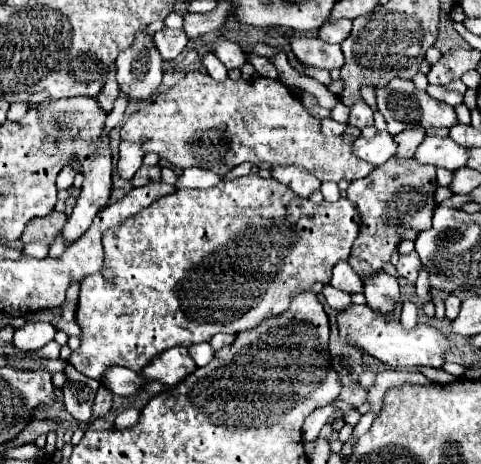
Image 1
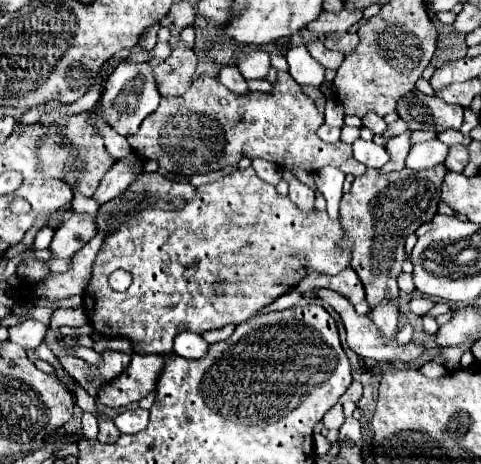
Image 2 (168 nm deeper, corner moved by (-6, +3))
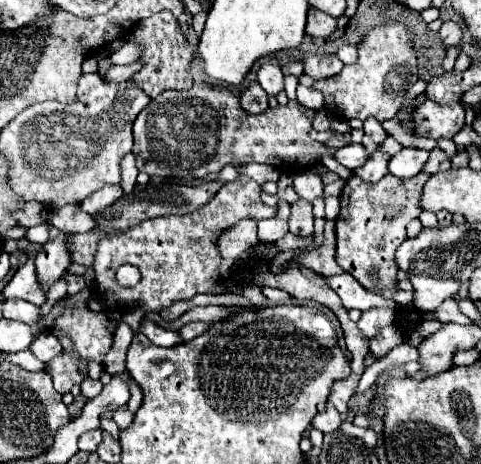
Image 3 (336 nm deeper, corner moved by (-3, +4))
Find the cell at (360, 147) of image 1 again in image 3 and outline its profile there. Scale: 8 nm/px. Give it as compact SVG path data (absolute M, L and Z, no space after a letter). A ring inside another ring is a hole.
M349 143L341 149L337 149L337 157L335 157L341 165L345 165L347 169L357 169L361 165L365 165L369 161L369 153L365 149L365 145L361 143Z

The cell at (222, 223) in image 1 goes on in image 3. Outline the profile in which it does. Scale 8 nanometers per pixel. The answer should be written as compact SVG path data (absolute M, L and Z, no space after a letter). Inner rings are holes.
M239 173L239 177L227 181L205 207L199 207L189 215L145 219L121 235L101 239L93 265L97 283L95 295L107 299L111 293L117 297L121 309L141 307L147 313L161 313L175 301L187 301L195 295L217 295L215 285L223 279L223 257L217 237L243 219L261 221L273 217L277 217L277 207L269 207L261 201L261 185ZM125 263L135 265L141 271L141 281L135 287L121 287L115 281L115 271Z

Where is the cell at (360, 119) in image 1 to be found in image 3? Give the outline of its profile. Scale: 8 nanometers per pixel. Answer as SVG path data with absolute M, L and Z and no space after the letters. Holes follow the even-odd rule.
M369 117L369 119L365 119L365 123L363 123L365 127L365 133L375 141L375 143L383 143L385 141L385 137L387 137L387 133L385 133L385 129L381 127L381 123L375 119L375 117Z

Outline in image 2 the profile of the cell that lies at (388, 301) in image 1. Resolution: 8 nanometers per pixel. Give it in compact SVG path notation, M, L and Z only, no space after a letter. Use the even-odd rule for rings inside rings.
M396 302L396 306L392 306L392 304L378 306L378 310L374 310L374 314L372 314L372 320L380 328L380 334L384 338L396 336L396 332L398 332L398 302Z

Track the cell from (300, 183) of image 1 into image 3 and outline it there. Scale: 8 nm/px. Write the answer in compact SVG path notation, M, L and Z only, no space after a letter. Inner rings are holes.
M299 199L291 205L289 231L295 235L311 235L313 233L313 205L307 199Z

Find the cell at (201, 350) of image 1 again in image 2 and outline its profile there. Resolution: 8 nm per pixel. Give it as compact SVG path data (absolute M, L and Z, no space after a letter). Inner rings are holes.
M180 332L174 340L174 352L182 358L202 358L208 350L208 342L202 340L200 334L192 332Z

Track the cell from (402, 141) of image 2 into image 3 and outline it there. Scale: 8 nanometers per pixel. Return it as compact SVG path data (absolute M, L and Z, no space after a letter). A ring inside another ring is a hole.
M377 149L369 163L365 163L365 167L357 167L355 169L355 175L359 175L363 181L369 181L369 183L377 183L379 179L383 179L387 173L389 173L389 161L391 161L391 155L383 153L381 149Z

